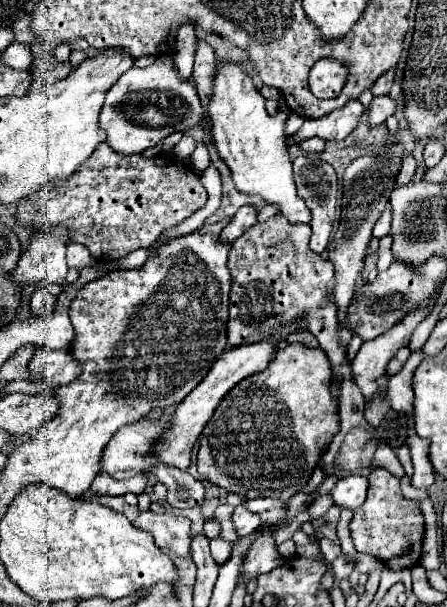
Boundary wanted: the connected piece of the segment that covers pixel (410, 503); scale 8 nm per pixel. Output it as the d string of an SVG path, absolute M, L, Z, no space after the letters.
M376 468L368 476L368 498L366 502L354 510L350 522L350 534L354 548L364 554L372 554L376 558L386 560L392 570L410 568L420 560L422 554L422 538L424 538L424 516L416 500L408 500L400 492L400 480L392 476L384 468Z

